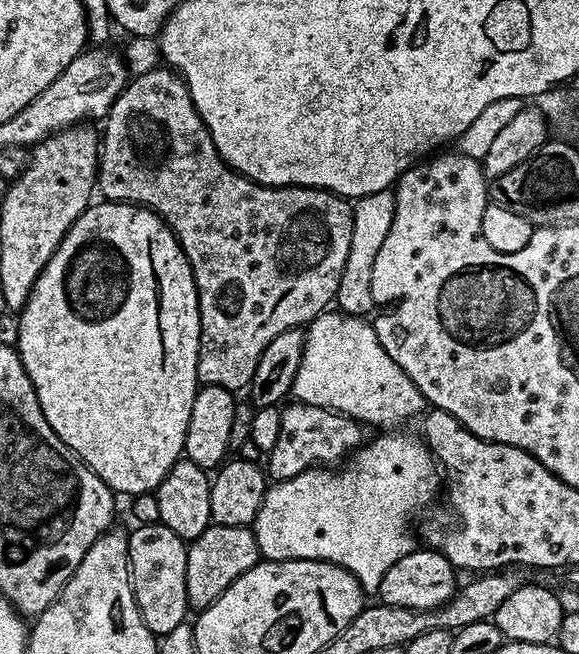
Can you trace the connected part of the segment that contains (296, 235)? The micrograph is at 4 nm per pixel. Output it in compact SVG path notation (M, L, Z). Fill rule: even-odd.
M157 66L146 74L129 79L119 98L108 109L103 121L100 159L98 161L98 192L105 201L121 204L138 204L141 208L149 208L160 213L161 218L170 226L170 230L178 238L182 250L192 267L198 306L200 307L200 353L196 378L201 385L222 386L233 394L247 389L254 378L254 369L258 366L258 358L262 358L262 350L270 346L270 341L282 330L299 328L316 319L335 301L338 282L342 278L342 266L346 266L346 254L350 254L350 234L352 233L353 205L345 197L336 196L324 188L303 188L297 184L287 184L284 188L275 188L273 184L258 184L250 177L236 172L223 160L214 146L214 138L210 138L210 130L202 122L194 102L190 98L190 90L178 72L167 66Z

